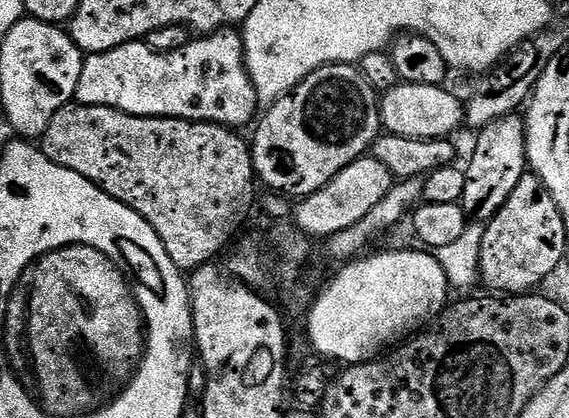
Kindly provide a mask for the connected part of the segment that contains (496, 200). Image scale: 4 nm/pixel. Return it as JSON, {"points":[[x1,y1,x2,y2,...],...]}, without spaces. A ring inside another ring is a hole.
{"points":[[511,113,502,119,494,119,494,123,490,123,484,129,479,130,475,137,476,146,473,147,472,158,468,161,468,177,466,173,462,181,462,204,465,217,473,222,487,223,504,206,506,199,510,199,510,191,514,191,514,187,518,187,518,179,522,179,529,168,525,118,516,113]]}

